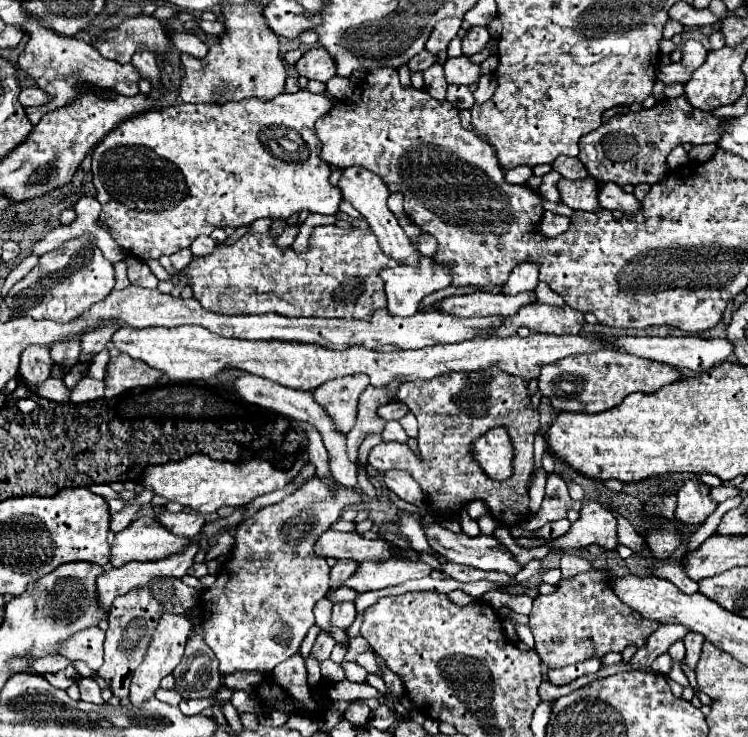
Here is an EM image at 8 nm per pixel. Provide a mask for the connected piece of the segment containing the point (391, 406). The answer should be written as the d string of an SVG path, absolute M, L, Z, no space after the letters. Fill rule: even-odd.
M396 401L396 403L388 403L388 405L380 407L380 409L378 409L378 415L380 415L382 419L386 419L386 421L398 421L398 419L402 419L408 411L410 411L410 409L408 409L404 403Z

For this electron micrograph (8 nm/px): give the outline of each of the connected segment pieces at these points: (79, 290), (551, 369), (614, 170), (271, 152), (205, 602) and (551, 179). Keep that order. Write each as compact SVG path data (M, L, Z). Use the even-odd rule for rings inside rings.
M80 235L40 257L38 265L18 281L4 299L14 317L52 319L66 323L78 319L94 303L102 301L114 289L114 267L102 255L92 235Z
M602 349L588 355L569 356L556 363L550 363L542 369L538 385L544 397L550 399L556 413L570 411L592 415L618 407L630 393L650 393L678 379L682 379L682 371L678 371L676 367L668 367L664 363L642 359L636 355L624 355L622 351Z
M680 95L680 97L674 97L674 99L662 99L658 101L652 109L640 109L636 113L624 113L624 115L614 115L608 123L600 125L596 131L590 131L588 135L584 135L580 139L580 153L578 153L578 159L584 163L584 167L588 169L588 173L594 177L594 179L600 179L600 181L612 181L620 187L624 185L638 185L638 183L658 183L660 179L664 179L664 175L668 175L668 165L666 165L666 157L668 153L678 147L678 145L684 145L689 143L692 145L710 144L716 145L722 137L722 131L720 131L720 123L726 121L726 119L718 119L714 117L710 111L698 111L696 107L688 105L688 99L686 95Z
M300 89L298 93L280 93L274 99L266 101L266 99L242 99L242 101L228 101L228 103L198 103L198 105L190 105L190 103L180 103L180 105L170 105L170 107L162 107L162 109L152 109L140 115L130 117L128 121L120 123L116 129L112 129L92 151L92 177L94 177L94 187L96 187L96 199L102 205L102 213L100 219L112 227L112 237L120 243L120 247L124 247L124 251L128 251L130 255L138 257L138 259L158 259L162 255L172 255L184 247L190 247L192 241L198 235L210 235L214 227L242 227L242 225L250 225L260 217L270 217L270 219L290 219L296 211L302 209L310 209L310 213L322 213L322 215L336 215L338 213L338 205L342 201L340 189L328 183L330 177L330 167L328 163L324 163L318 157L318 139L314 133L314 123L318 121L318 117L322 117L324 113L330 111L334 103L324 95L316 95L310 91ZM286 129L296 131L302 141L306 143L308 149L286 149Z
M312 477L296 493L292 493L280 503L260 509L254 517L250 517L236 529L234 549L220 565L216 583L200 593L204 641L214 651L220 663L218 671L222 677L236 671L272 673L278 663L290 659L298 651L308 629L314 625L312 609L316 601L324 597L324 591L328 591L330 583L330 567L324 557L314 553L314 545L346 507L360 503L358 491L348 491L338 483L336 487L338 493L332 497L330 489L324 487L320 479Z
M553 169L550 173L546 173L546 175L542 176L540 193L542 193L542 197L544 197L544 199L554 201L554 203L558 203L558 201L560 201L560 195L558 195L558 189L556 189L558 179L560 179L560 173L556 173Z

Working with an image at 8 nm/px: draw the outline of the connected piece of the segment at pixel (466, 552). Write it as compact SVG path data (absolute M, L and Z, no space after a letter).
M438 521L430 523L424 527L424 533L426 533L426 539L430 543L430 547L440 553L442 557L446 557L448 561L452 563L462 563L462 565L472 565L476 569L484 569L484 571L504 571L508 575L516 575L522 565L518 565L514 559L512 559L512 553L494 537L494 535L476 535L476 537L470 537L466 533L452 533L450 529L442 527Z

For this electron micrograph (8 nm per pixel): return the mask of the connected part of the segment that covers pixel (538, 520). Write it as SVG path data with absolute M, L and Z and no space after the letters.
M550 475L546 481L546 495L544 495L544 501L542 501L538 515L524 517L520 521L520 527L524 531L536 531L550 521L564 519L570 509L576 509L576 505L568 495L566 483L558 475Z

